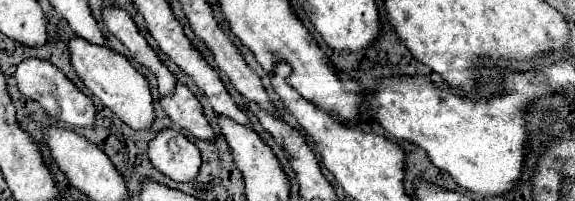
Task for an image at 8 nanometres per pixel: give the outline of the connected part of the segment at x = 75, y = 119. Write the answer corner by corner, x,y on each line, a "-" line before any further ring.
40,58
22,60
22,64
18,64
18,70
16,70
16,84
18,84
18,90
26,98
38,100
52,118
56,118
64,124
70,124
70,126
92,126
94,124
96,108
94,108
92,100
86,94
82,94
74,86
74,82
70,82
62,74
62,70
58,70
56,66
50,66
50,62
42,62

